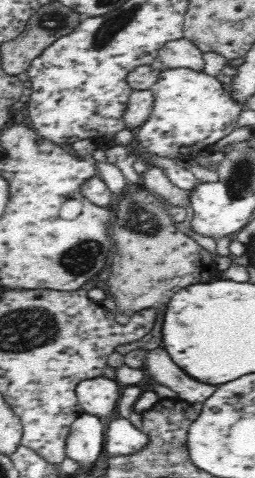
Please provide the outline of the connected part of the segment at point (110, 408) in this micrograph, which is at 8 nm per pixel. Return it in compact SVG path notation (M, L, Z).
M102 374L94 379L84 379L76 388L79 406L83 414L110 421L116 413L120 397L120 383Z

